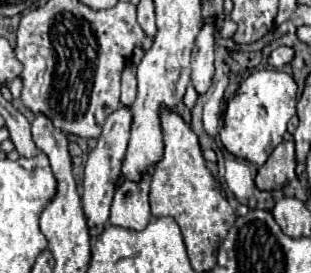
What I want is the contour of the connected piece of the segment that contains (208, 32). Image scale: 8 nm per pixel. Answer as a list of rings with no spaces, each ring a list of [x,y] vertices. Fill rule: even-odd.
[[[215,16],[205,18],[197,34],[191,58],[191,82],[199,94],[207,92],[213,78],[213,50],[215,50]]]

